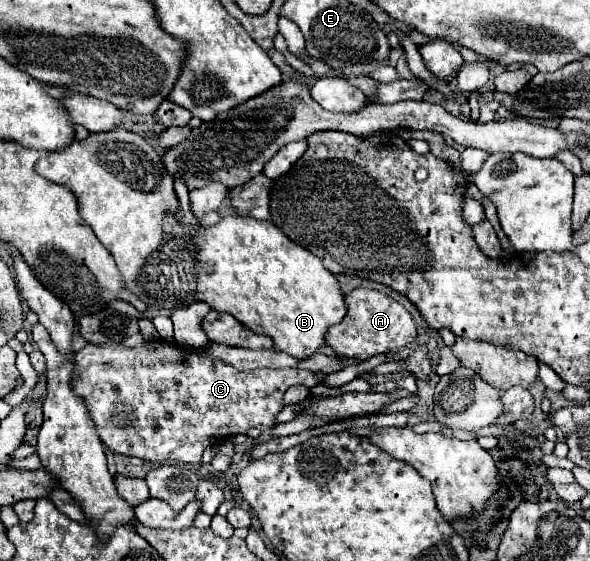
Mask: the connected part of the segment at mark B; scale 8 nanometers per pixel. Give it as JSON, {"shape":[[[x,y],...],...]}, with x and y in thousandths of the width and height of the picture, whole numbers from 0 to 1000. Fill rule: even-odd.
{"shape":[[[192,228],[192,232],[181,232],[181,235],[158,235],[151,239],[151,246],[137,250],[137,253],[124,253],[117,260],[110,260],[107,267],[93,267],[86,271],[80,282],[69,282],[63,292],[59,292],[59,307],[69,310],[73,317],[93,324],[93,328],[107,328],[114,332],[114,339],[120,339],[131,353],[131,364],[134,364],[134,381],[137,389],[158,406],[161,421],[171,428],[171,435],[188,449],[188,456],[195,460],[198,467],[198,478],[205,485],[205,496],[208,496],[208,506],[219,520],[225,520],[232,531],[239,531],[253,549],[280,549],[280,553],[300,553],[300,549],[310,549],[324,538],[334,538],[334,535],[344,535],[351,538],[361,553],[371,553],[371,556],[388,556],[395,560],[412,581],[419,581],[422,588],[436,592],[436,595],[449,595],[449,599],[459,599],[466,617],[463,624],[469,627],[483,627],[497,638],[507,638],[507,642],[517,642],[524,638],[527,631],[534,631],[544,617],[551,617],[551,595],[558,588],[558,581],[578,574],[588,560],[588,545],[585,545],[585,528],[578,524],[578,510],[571,503],[571,496],[547,478],[544,463],[537,456],[531,456],[527,449],[520,449],[517,442],[510,442],[507,435],[493,431],[469,403],[463,403],[456,392],[449,396],[439,396],[439,392],[429,392],[422,385],[385,385],[378,389],[368,403],[358,403],[358,406],[341,406],[337,414],[327,410],[327,406],[317,406],[310,403],[303,392],[300,392],[300,349],[297,349],[297,339],[293,339],[293,321],[290,314],[280,307],[280,296],[273,289],[273,278],[256,264],[256,257],[236,242],[236,239],[225,239],[225,235],[215,235],[208,228]]]}

